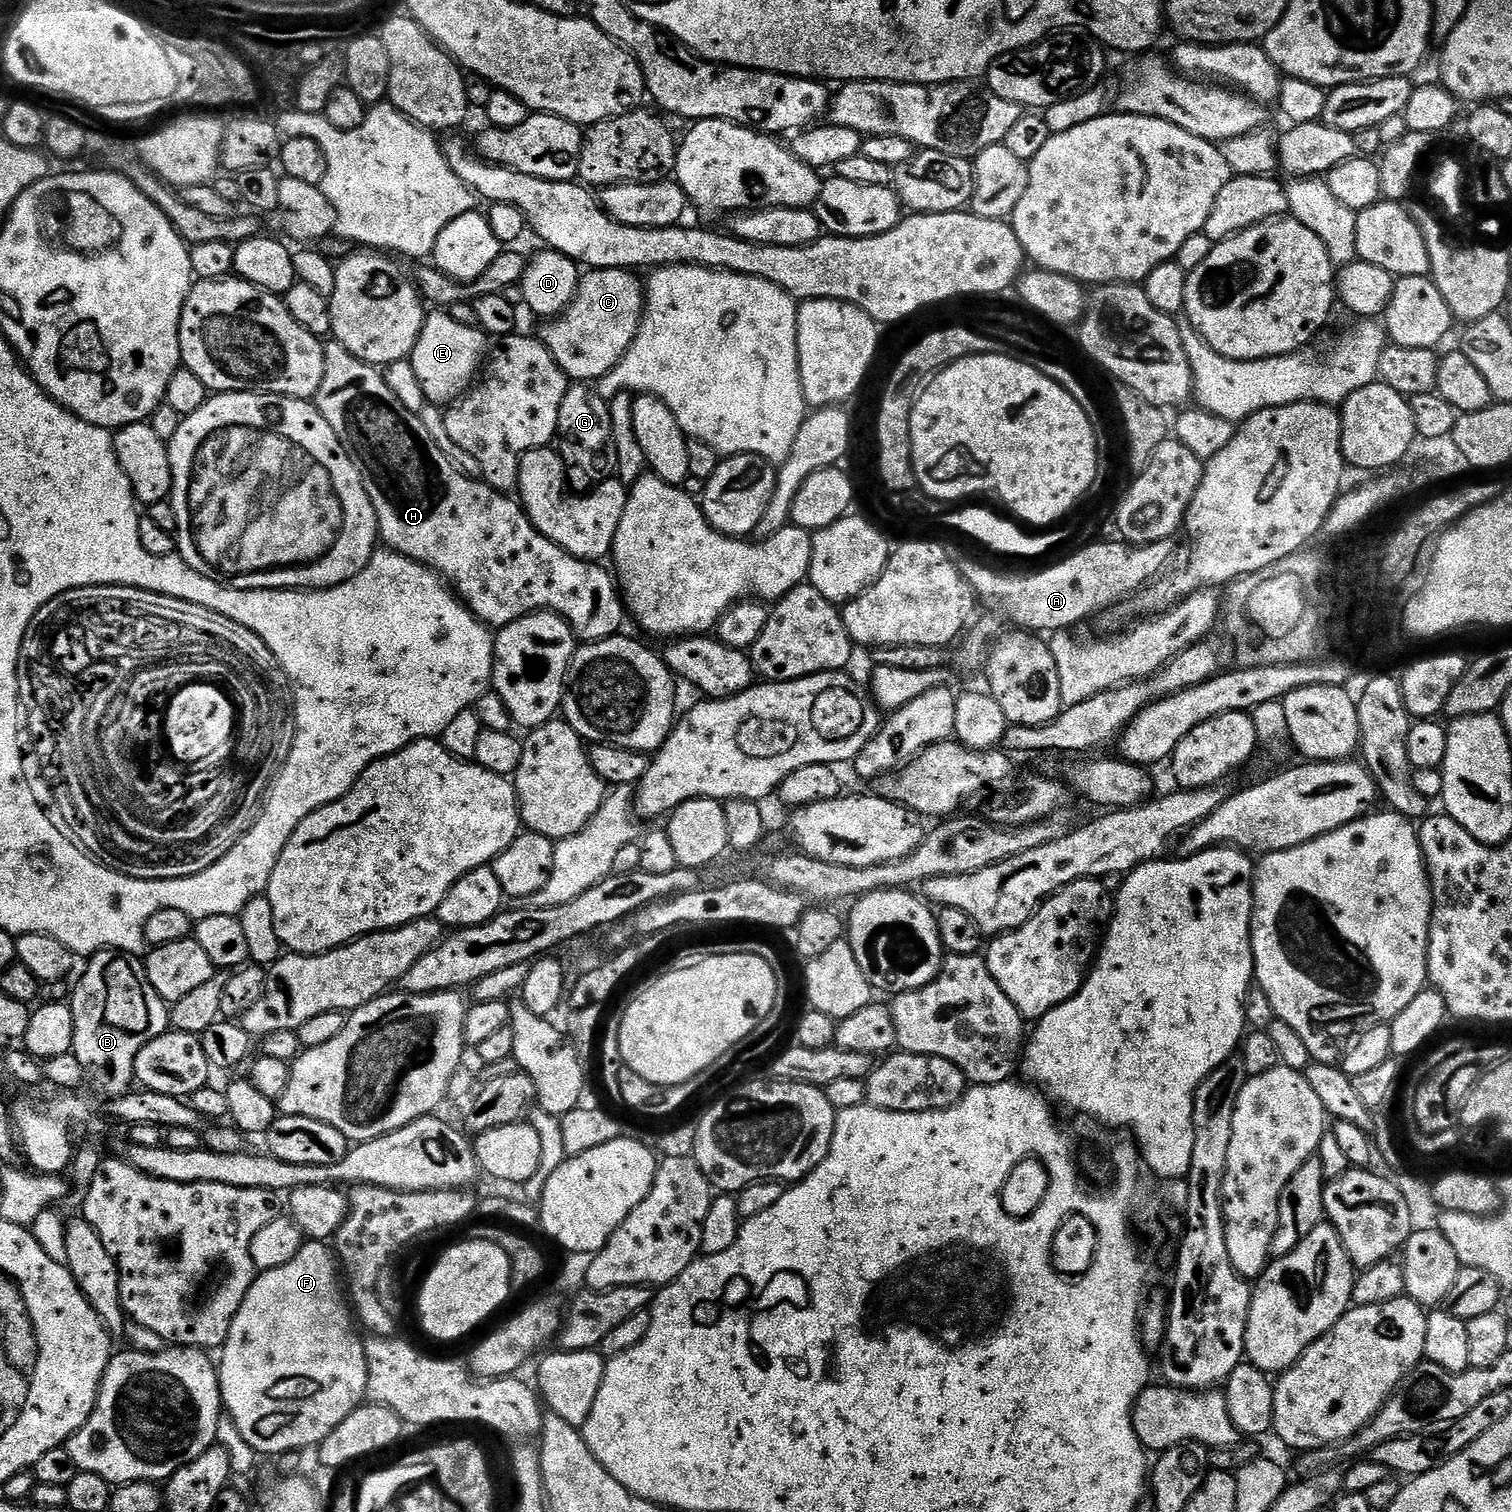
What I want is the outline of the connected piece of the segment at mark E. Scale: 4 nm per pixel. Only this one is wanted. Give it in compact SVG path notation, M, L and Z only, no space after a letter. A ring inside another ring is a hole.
M436 310L433 316L431 313L425 319L410 359L414 374L418 374L418 382L422 382L427 403L447 406L453 400L460 399L472 387L486 356L484 340L486 341L486 336L480 328L462 326L454 322L454 318L447 311Z

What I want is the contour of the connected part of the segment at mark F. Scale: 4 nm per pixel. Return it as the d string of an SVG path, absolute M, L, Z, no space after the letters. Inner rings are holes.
M305 1241L298 1254L286 1266L276 1267L274 1270L257 1275L255 1282L243 1300L242 1306L238 1310L238 1314L235 1315L234 1322L231 1323L231 1330L228 1331L227 1341L220 1352L222 1360L218 1362L221 1401L227 1415L228 1412L230 1414L229 1419L231 1423L237 1426L237 1430L240 1432L242 1438L259 1455L280 1454L310 1446L312 1448L317 1447L367 1397L368 1367L366 1366L364 1340L356 1332L357 1325L345 1293L344 1296L342 1294L340 1284L336 1278L336 1272L338 1276L338 1264L333 1249L323 1241Z

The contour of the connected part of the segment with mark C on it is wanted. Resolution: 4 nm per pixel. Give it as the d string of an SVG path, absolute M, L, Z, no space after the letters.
M594 268L585 271L580 277L580 285L576 297L570 302L566 311L559 316L549 319L541 332L539 339L550 350L554 362L558 362L560 369L568 375L572 382L599 382L614 366L618 366L620 359L630 350L634 338L640 329L640 319L644 317L645 285L639 280L639 275L633 274L627 268Z

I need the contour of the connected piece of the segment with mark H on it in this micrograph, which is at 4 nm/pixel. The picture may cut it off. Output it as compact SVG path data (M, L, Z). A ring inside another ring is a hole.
M335 342L325 343L322 386L318 386L314 403L322 414L322 418L326 418L326 422L330 422L330 430L334 430L334 434L338 434L338 442L342 442L350 462L354 462L358 474L362 478L366 494L376 511L376 527L379 539L383 543L385 540L388 543L385 545L391 551L402 554L426 568L431 568L433 572L443 577L454 589L456 595L460 597L461 602L466 605L468 611L474 613L483 624L487 624L489 629L499 630L505 628L510 622L521 620L523 616L531 616L533 612L546 611L557 612L572 627L577 637L584 642L609 640L610 637L617 635L623 629L620 627L624 624L624 616L626 617L626 605L618 591L618 584L613 573L609 569L608 573L606 569L600 568L604 566L599 563L580 560L577 556L572 556L566 550L559 548L554 542L547 540L532 525L532 521L528 519L523 507L511 495L500 492L496 488L491 488L490 485L484 483L483 479L473 478L459 472L446 458L446 454L442 454L442 450L438 450L438 442L434 438L430 438L430 430L426 430L419 412L406 410L406 406L402 406L402 402L398 402L398 398L394 398L390 386L386 386L383 371L377 365L368 364L364 360L358 359L354 354L350 354L350 350L346 350L346 346Z

